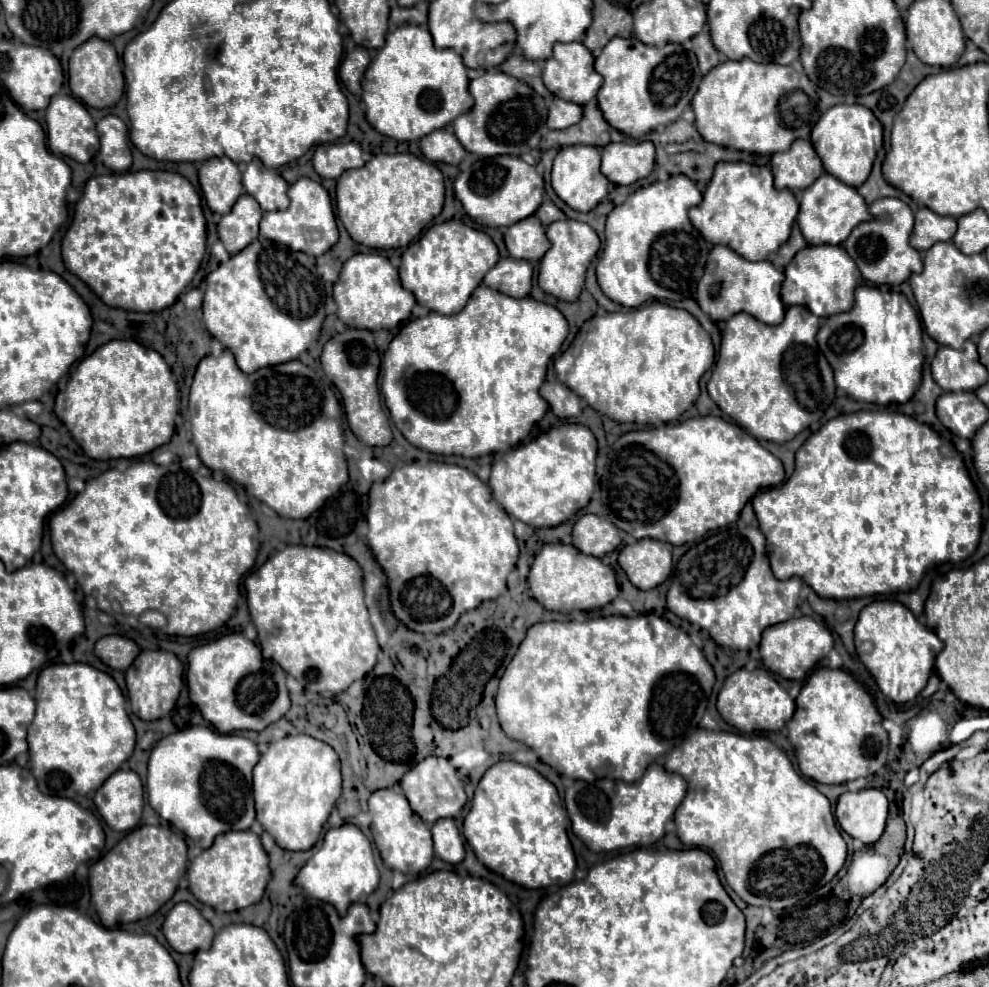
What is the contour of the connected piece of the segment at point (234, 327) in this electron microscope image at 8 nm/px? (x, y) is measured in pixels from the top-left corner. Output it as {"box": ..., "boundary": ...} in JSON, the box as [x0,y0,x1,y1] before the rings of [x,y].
{"box":[202,238,326,374],"boundary":[[[260,238],[248,244],[242,252],[234,254],[228,262],[222,262],[214,272],[208,274],[206,282],[208,284],[202,306],[202,320],[206,324],[206,330],[236,356],[236,364],[246,374],[298,358],[320,334],[322,322],[326,318],[324,294],[320,276],[314,268],[314,260],[304,252],[294,252],[284,244]]]}

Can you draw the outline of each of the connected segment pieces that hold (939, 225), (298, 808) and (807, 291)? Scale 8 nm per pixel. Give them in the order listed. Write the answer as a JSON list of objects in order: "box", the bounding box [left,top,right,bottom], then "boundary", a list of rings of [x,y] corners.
[{"box":[910,208,958,250],"boundary":[[[920,208],[916,212],[914,232],[910,236],[910,244],[916,250],[926,250],[942,240],[952,240],[958,224],[950,216],[940,216],[930,208]]]},{"box":[254,734,342,850],"boundary":[[[306,734],[286,736],[278,742],[272,742],[268,746],[268,752],[262,754],[260,762],[254,766],[254,800],[258,822],[284,850],[310,850],[318,842],[322,826],[328,820],[340,794],[342,794],[342,776],[338,754],[326,742],[320,742]]]},{"box":[782,244,862,318],"boundary":[[[830,244],[806,246],[786,266],[784,274],[786,274],[786,280],[782,282],[782,302],[786,306],[792,306],[792,304],[806,306],[810,308],[810,312],[824,318],[832,314],[848,312],[854,306],[854,290],[858,286],[858,280],[862,278],[854,260],[846,256],[846,250]]]}]

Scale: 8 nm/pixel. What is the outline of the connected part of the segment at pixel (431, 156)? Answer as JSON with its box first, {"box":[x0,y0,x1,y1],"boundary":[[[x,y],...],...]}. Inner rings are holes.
{"box":[420,130,466,164],"boundary":[[[434,130],[428,136],[422,138],[420,142],[422,154],[430,162],[446,162],[446,164],[460,164],[466,158],[466,150],[462,144],[458,144],[458,138],[454,136],[452,130]]]}

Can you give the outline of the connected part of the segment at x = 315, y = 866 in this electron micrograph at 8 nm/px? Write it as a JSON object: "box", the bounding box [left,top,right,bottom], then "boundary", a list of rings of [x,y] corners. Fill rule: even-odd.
{"box":[296,824,380,914],"boundary":[[[354,824],[328,830],[322,848],[306,862],[296,878],[296,884],[308,890],[310,896],[334,904],[340,914],[344,914],[352,902],[364,902],[366,896],[376,890],[378,882],[380,876],[374,864],[372,844]]]}

